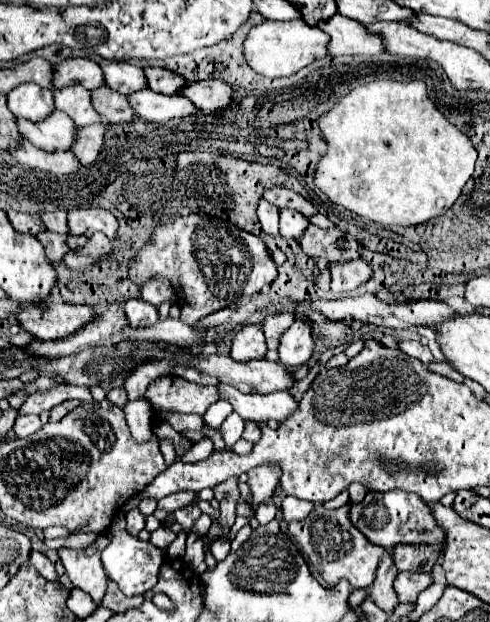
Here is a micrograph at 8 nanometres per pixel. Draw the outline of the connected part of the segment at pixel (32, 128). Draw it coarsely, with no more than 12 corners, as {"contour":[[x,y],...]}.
{"contour":[[57,109],[43,123],[17,119],[43,151],[71,151],[77,125]]}

